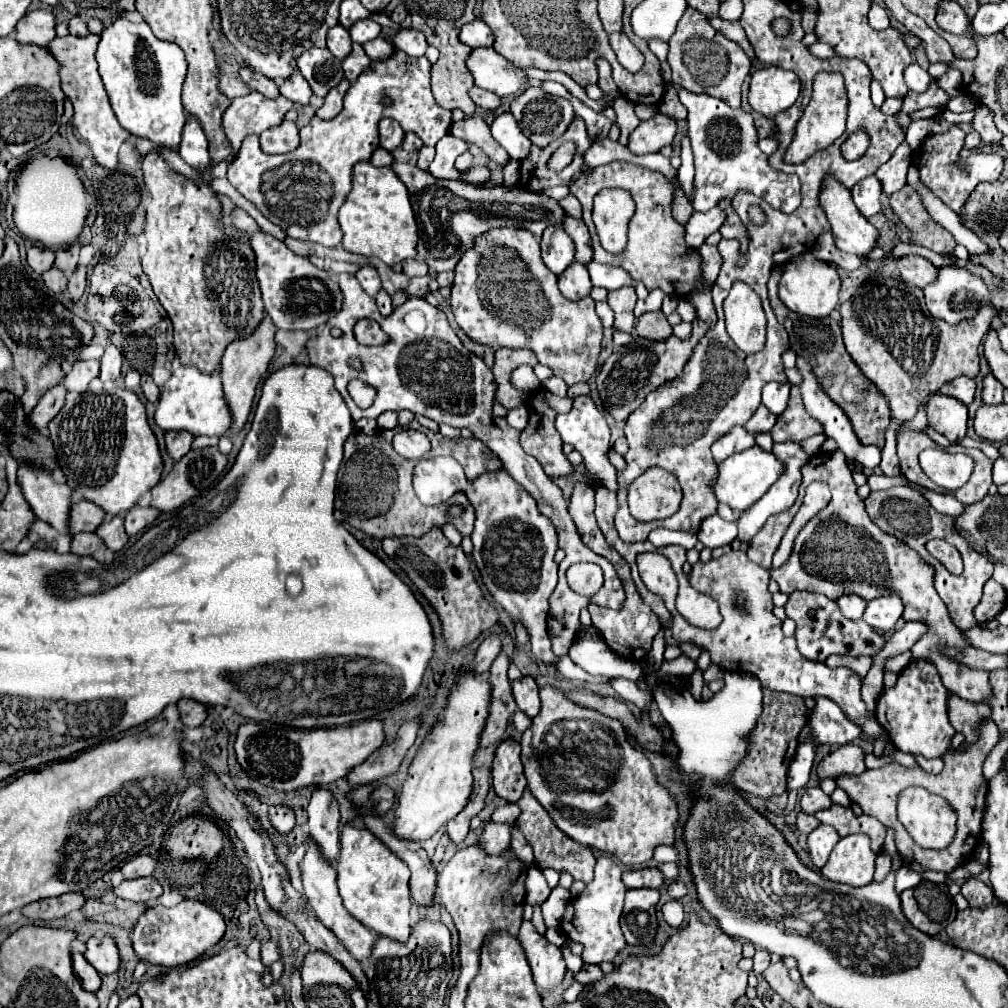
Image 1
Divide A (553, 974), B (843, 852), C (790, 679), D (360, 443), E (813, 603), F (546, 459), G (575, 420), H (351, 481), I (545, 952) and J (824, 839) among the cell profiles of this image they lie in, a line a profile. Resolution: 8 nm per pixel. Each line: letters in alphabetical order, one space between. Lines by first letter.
A I
B
C
D H
E
F
G
J

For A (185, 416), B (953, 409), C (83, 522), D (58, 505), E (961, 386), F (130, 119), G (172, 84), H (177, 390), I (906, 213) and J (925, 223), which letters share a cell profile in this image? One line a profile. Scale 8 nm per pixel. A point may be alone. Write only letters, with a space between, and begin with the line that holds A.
A H
B
C
D
E
F G
I J

